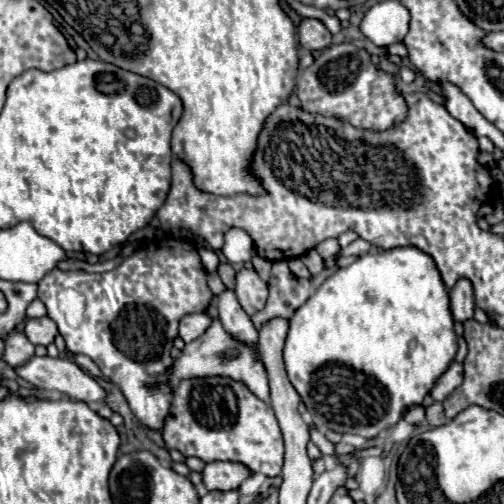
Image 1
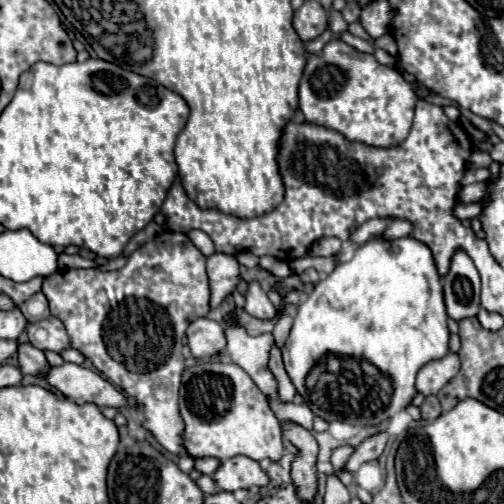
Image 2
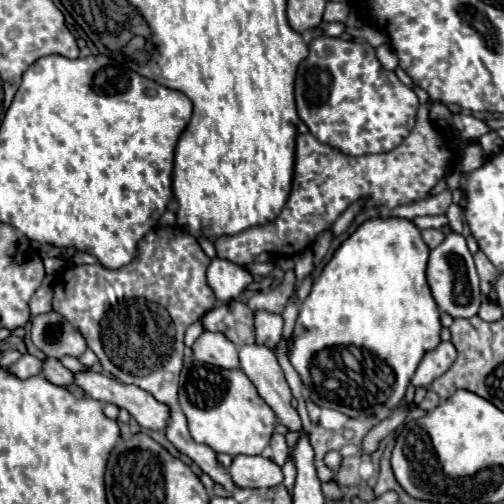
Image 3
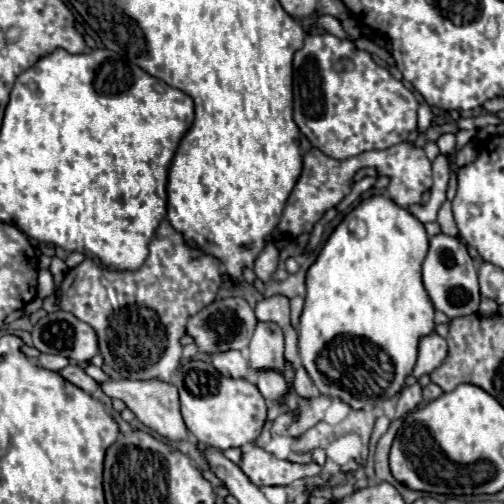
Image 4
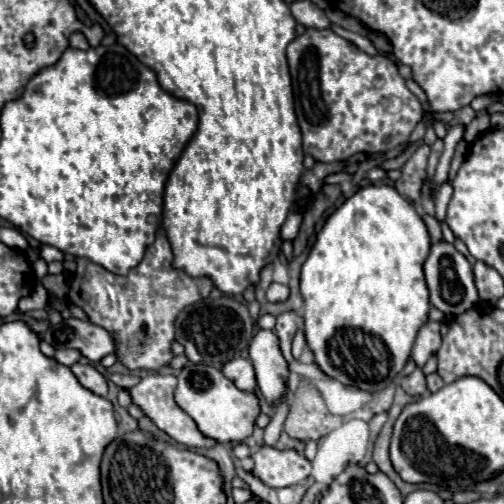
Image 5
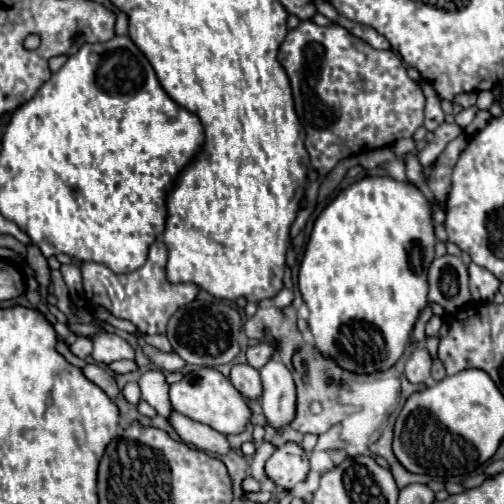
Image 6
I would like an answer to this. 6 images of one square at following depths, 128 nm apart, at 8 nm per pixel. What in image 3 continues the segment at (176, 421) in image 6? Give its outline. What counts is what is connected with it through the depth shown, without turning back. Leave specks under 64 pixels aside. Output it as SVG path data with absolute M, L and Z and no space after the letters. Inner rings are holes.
M80 370L74 372L74 384L86 392L86 396L116 404L118 408L128 410L142 428L162 430L168 422L168 408L164 404L156 404L148 392L140 390L132 384L120 384L118 380L92 372L92 370Z

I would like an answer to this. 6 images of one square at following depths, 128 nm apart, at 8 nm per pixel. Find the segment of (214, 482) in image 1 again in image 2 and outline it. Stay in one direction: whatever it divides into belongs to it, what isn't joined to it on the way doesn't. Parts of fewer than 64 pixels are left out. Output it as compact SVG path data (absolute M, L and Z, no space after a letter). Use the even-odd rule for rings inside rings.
M234 456L218 466L218 470L214 472L214 482L220 490L234 492L238 488L264 486L268 478L258 462L248 460L246 456Z

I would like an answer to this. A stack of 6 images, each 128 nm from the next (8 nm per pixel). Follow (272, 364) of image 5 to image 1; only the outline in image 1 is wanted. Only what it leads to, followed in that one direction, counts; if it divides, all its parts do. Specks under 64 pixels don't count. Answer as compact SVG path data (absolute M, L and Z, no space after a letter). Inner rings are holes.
M242 268L236 272L236 288L234 288L240 306L248 316L264 308L264 300L268 298L268 286L258 276L254 268Z

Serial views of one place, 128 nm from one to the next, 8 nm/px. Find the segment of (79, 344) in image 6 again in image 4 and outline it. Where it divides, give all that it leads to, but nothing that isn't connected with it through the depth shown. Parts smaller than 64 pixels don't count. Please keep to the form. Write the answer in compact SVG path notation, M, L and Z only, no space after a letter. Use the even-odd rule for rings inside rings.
M40 354L38 356L38 366L46 368L46 370L60 370L68 364L68 360L64 360L62 356L52 356L52 354Z

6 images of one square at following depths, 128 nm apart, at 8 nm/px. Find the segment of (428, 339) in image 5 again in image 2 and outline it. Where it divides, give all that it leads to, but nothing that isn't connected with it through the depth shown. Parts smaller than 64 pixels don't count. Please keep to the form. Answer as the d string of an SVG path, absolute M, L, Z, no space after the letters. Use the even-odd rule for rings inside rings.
M448 354L440 360L428 362L416 378L416 388L424 396L436 396L460 372L458 354Z

